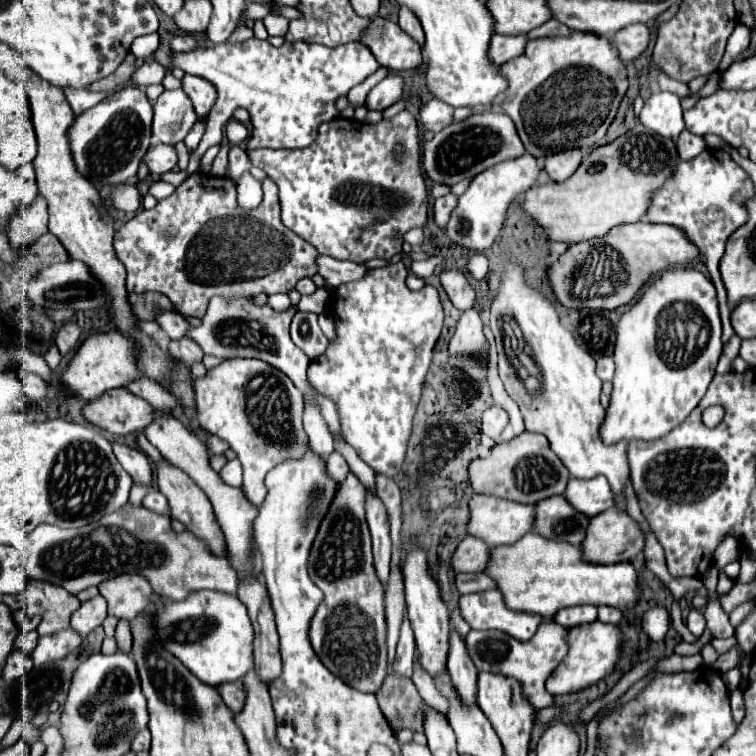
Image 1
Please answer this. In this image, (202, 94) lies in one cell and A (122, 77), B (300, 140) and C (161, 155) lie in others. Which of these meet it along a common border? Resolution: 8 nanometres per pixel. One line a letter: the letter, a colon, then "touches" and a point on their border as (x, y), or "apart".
A: apart
B: touches (211, 84)
C: apart

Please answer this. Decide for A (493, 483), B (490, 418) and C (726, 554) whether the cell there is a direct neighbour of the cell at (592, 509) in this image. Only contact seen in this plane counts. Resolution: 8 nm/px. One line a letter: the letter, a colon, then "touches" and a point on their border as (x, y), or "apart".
A: touches (566, 485)
B: apart
C: apart

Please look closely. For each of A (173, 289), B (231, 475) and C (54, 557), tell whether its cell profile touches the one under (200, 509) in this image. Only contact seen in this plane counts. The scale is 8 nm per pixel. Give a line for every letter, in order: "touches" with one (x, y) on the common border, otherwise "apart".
A: apart
B: apart
C: touches (204, 543)

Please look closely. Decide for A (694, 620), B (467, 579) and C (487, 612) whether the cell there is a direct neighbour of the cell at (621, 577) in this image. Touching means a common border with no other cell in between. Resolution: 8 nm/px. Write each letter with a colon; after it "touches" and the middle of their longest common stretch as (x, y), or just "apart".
A: apart
B: touches (492, 579)
C: touches (517, 610)

